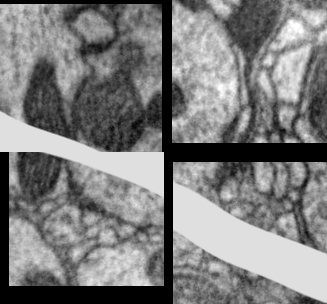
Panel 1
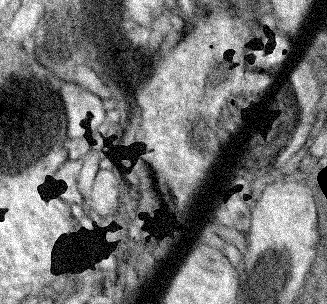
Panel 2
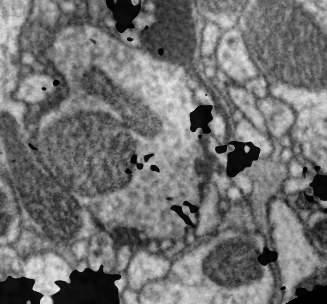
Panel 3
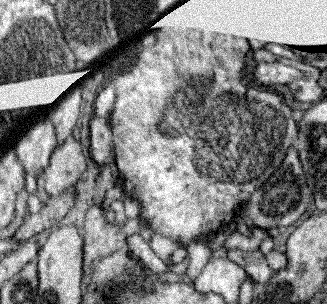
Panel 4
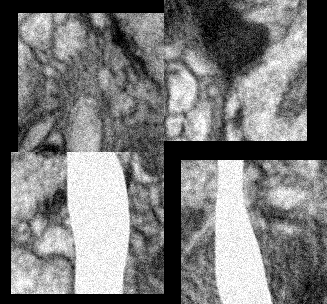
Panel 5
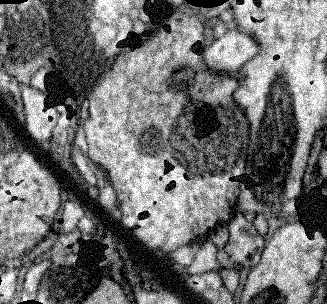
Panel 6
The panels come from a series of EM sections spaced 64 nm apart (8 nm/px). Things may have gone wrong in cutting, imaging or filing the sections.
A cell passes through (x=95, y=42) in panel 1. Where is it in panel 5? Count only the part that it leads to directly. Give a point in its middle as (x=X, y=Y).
(x=284, y=198)

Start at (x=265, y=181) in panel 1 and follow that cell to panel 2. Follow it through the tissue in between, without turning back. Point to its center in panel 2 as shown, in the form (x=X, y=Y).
(x=104, y=195)

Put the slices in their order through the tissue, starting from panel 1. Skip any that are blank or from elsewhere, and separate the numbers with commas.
1, 6, 2, 3, 5, 4

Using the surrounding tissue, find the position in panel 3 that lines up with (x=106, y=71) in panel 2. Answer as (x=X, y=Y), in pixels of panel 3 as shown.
(x=195, y=33)

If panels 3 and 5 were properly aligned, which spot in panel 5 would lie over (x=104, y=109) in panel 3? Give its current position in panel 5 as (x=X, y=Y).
(x=190, y=249)

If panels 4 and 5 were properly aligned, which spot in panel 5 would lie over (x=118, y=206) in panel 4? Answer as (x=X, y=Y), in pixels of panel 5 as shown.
(x=126, y=64)

